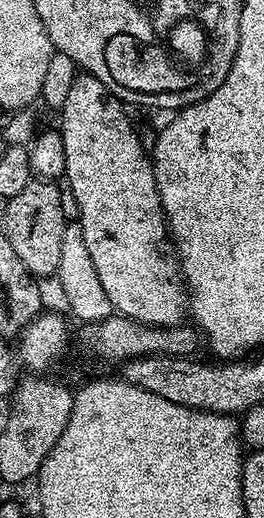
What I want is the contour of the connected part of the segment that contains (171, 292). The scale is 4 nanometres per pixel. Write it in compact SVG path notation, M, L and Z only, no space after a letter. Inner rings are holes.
M86 74L76 75L61 110L63 121L57 124L65 146L65 184L76 199L79 207L77 226L85 238L89 258L93 258L93 270L97 270L105 294L109 294L112 309L120 316L151 327L182 325L189 312L189 293L181 261L169 239L155 168L126 111L123 101L111 93L105 82Z

